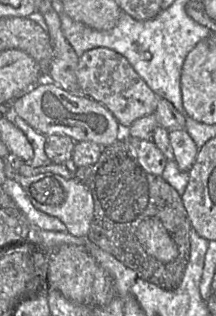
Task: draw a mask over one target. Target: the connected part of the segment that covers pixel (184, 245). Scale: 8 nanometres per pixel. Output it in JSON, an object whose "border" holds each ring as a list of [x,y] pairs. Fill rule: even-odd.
{"border":[[[128,137],[126,141],[124,140],[119,140],[117,139],[114,143],[111,145],[108,145],[106,147],[102,147],[102,152],[100,155],[99,160],[91,166],[86,166],[86,167],[80,167],[77,169],[75,173],[75,178],[77,178],[79,181],[84,183],[90,190],[92,198],[93,198],[93,203],[94,203],[94,211],[93,211],[93,218],[90,223],[90,228],[87,234],[87,237],[92,241],[95,245],[97,245],[99,248],[102,250],[106,251],[107,253],[113,255],[117,260],[122,262],[126,267],[132,269],[137,273],[137,275],[142,278],[145,281],[154,283],[158,286],[160,286],[163,289],[176,289],[180,285],[180,281],[182,280],[182,272],[185,269],[185,266],[188,262],[189,258],[189,252],[190,252],[190,238],[189,238],[189,232],[191,229],[191,223],[188,218],[186,209],[184,207],[184,204],[182,202],[181,196],[178,194],[178,192],[170,185],[168,184],[161,176],[154,175],[149,173],[148,171],[145,170],[145,168],[142,166],[142,164],[139,162],[137,159],[136,155],[134,152],[131,150],[131,148],[128,145]],[[150,218],[155,218],[160,220],[160,222],[163,224],[164,228],[167,230],[169,233],[170,237],[172,240],[176,243],[177,248],[178,248],[178,256],[177,258],[168,263],[161,262],[154,257],[150,256],[142,247],[140,242],[137,239],[137,228],[140,225],[140,223],[146,219]]]}

